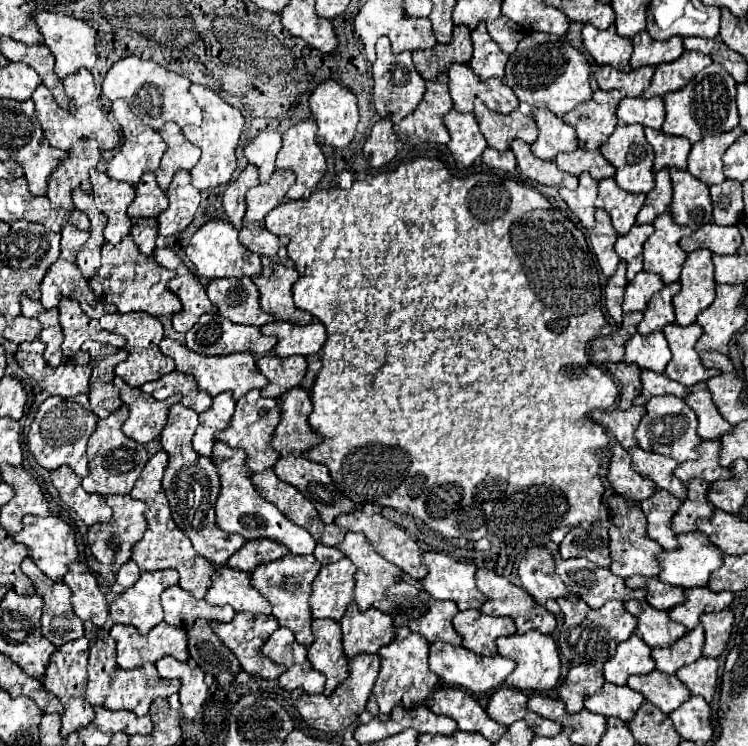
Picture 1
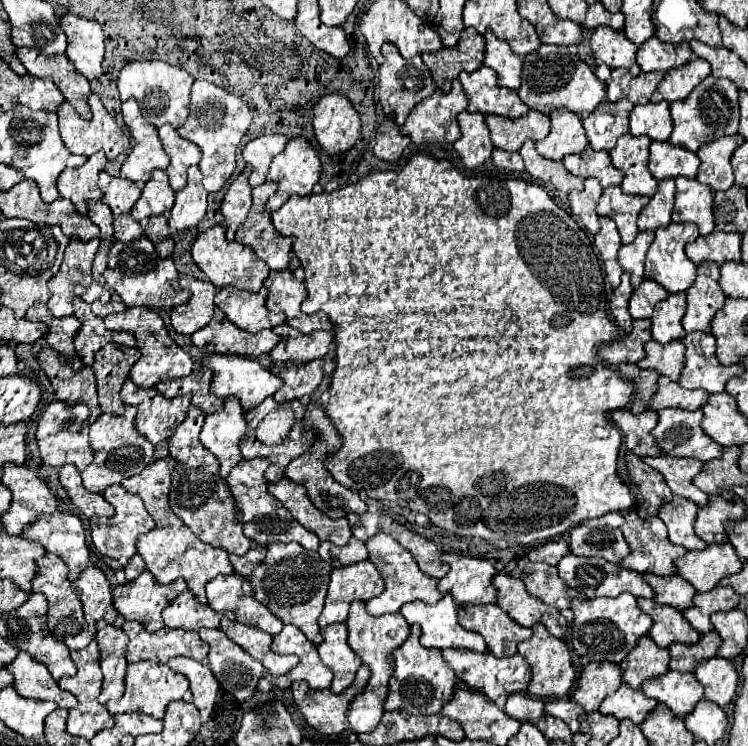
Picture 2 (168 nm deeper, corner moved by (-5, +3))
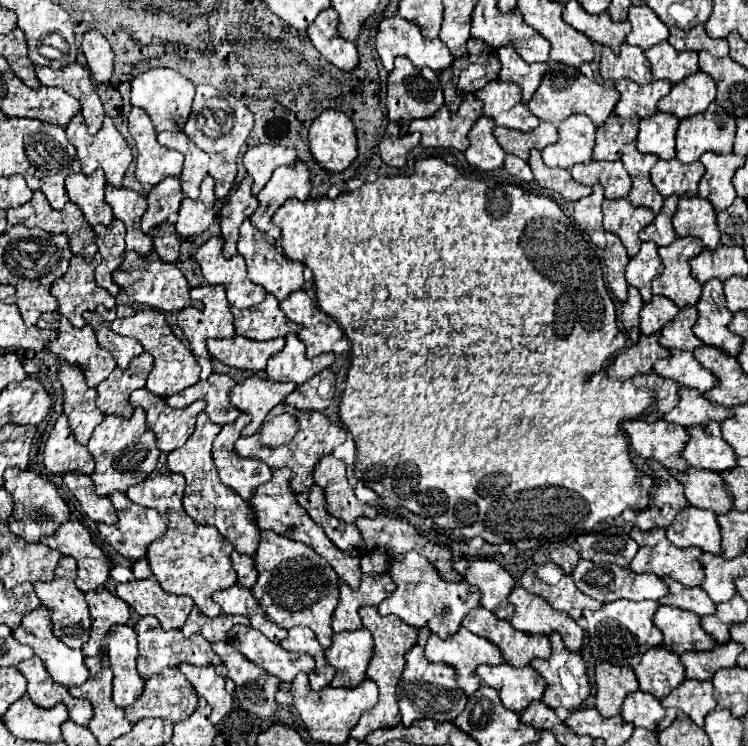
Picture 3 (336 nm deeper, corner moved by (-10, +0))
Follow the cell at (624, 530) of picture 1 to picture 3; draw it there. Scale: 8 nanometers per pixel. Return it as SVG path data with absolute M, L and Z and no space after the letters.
M638 528L632 530L632 538L636 540L636 544L640 546L638 550L638 556L632 560L630 568L638 574L642 572L652 572L660 578L664 576L670 576L674 578L676 582L688 586L688 588L694 588L694 586L700 586L702 580L704 580L704 568L700 564L700 556L704 554L700 548L676 548L668 538L666 538L666 530L664 528L652 528L648 532L642 532Z

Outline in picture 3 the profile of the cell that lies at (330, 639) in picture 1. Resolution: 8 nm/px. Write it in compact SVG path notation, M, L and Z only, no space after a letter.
M366 628L334 634L334 644L326 650L328 664L336 668L330 684L336 688L356 688L362 684L372 658L372 646L372 634Z

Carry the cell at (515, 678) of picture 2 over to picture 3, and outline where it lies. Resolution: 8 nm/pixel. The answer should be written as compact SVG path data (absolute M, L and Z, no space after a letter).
M502 662L500 666L490 666L490 664L482 664L478 670L476 670L476 674L480 676L480 680L482 680L482 684L486 684L486 686L492 686L498 694L500 694L500 698L502 698L502 704L506 706L506 708L510 708L510 710L514 710L514 712L522 712L530 702L534 702L534 700L542 700L542 696L544 696L544 690L546 690L546 680L544 678L540 678L536 672L534 672L534 668L512 668L510 664L506 664L506 662Z

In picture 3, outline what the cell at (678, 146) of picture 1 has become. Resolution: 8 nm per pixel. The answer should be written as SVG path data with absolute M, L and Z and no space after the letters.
M658 160L658 164L650 172L652 184L656 190L668 198L672 194L676 196L696 196L698 194L698 182L704 176L704 166L700 162L692 164L680 164L674 160Z

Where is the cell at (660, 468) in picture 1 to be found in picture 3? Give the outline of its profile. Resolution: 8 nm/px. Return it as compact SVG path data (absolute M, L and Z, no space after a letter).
M686 468L672 472L678 482L684 484L686 498L692 506L702 510L712 510L714 514L728 514L732 506L732 496L720 474L704 472L702 468Z

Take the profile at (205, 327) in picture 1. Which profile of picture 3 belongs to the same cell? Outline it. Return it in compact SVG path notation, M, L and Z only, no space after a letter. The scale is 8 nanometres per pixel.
M242 336L208 340L208 352L216 360L228 366L234 366L240 370L252 370L252 372L264 370L268 358L280 352L280 348L284 348L284 338L272 338L266 342L248 340Z

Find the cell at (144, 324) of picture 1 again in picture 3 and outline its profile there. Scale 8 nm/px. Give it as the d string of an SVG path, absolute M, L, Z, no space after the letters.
M144 308L140 312L136 312L132 318L116 318L112 322L112 330L120 336L130 336L134 340L138 340L142 344L142 348L154 356L154 370L148 376L146 388L156 394L156 396L172 396L182 392L184 388L192 386L198 382L200 378L200 364L196 362L196 358L192 356L190 348L178 340L174 336L174 332L170 330L166 318L162 312L156 312L154 308Z

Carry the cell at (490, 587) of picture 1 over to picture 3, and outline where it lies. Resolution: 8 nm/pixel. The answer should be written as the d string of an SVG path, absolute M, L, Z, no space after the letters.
M516 586L512 590L510 602L516 608L514 616L510 618L510 624L516 630L530 634L544 634L544 636L558 632L564 640L564 646L570 652L578 652L582 648L584 630L572 618L568 618L566 612L554 610L544 598L534 596L522 586Z

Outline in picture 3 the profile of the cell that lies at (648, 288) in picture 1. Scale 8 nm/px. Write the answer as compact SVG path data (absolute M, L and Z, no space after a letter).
M652 296L640 312L640 332L646 336L660 332L670 320L674 320L678 310L680 308L676 308L666 296Z

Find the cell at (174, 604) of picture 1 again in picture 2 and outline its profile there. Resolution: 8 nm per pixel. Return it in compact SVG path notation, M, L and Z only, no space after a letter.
M187 589L167 605L163 611L165 625L171 629L185 629L185 631L199 631L203 627L219 627L225 613L213 611L209 605L201 605L197 597Z

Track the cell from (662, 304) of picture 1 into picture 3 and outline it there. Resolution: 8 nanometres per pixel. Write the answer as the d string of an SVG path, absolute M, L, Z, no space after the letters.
M684 308L678 312L676 320L672 324L666 324L666 328L660 332L660 344L664 348L678 348L678 350L696 350L702 346L702 340L694 336L692 326L696 324L698 310L696 308Z

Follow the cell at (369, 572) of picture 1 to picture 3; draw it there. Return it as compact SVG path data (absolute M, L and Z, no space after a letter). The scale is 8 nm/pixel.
M418 552L390 556L390 576L396 584L394 594L384 600L378 610L380 614L394 614L414 628L428 628L440 638L450 638L460 630L464 616L480 606L480 590L468 582L442 580L436 568Z

